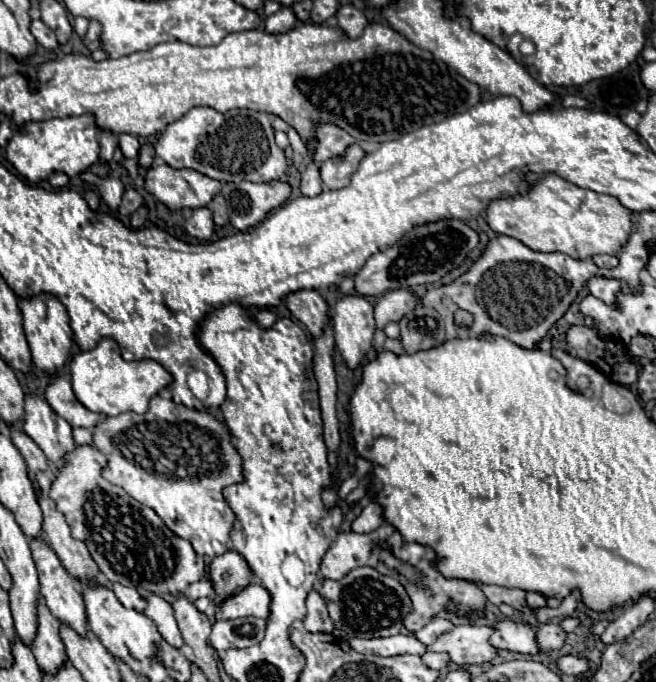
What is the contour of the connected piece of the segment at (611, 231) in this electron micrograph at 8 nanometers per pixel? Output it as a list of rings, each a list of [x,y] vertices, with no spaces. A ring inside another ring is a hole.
[[[529,175],[533,187],[521,197],[495,199],[487,207],[487,223],[499,235],[519,239],[533,251],[563,253],[587,259],[599,253],[617,255],[631,233],[631,211],[611,195],[581,189],[557,175]]]

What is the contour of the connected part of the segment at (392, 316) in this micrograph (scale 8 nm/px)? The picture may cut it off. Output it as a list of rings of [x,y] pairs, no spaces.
[[[403,289],[397,291],[387,291],[381,301],[375,305],[375,321],[377,329],[383,329],[391,321],[401,321],[407,313],[415,309],[415,295]]]

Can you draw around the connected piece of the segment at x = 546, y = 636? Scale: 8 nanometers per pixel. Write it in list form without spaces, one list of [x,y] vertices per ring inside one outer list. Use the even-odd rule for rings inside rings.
[[[545,623],[539,625],[539,633],[537,633],[537,643],[545,649],[545,651],[557,651],[563,647],[567,633],[563,631],[563,627],[559,623]]]

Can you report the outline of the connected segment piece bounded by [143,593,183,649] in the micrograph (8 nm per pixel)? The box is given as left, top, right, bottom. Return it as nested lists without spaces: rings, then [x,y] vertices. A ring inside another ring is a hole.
[[[143,593],[143,599],[147,599],[147,607],[145,607],[143,613],[155,623],[157,631],[161,633],[161,637],[171,647],[179,649],[183,645],[183,637],[181,637],[181,631],[177,629],[177,621],[175,621],[171,603],[165,601],[163,597],[155,595],[155,593]]]

